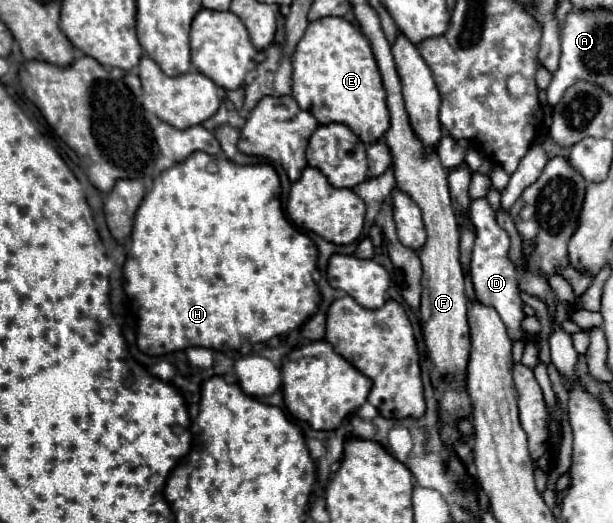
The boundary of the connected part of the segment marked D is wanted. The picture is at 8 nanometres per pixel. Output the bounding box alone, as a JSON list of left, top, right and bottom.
[469,199,525,341]

